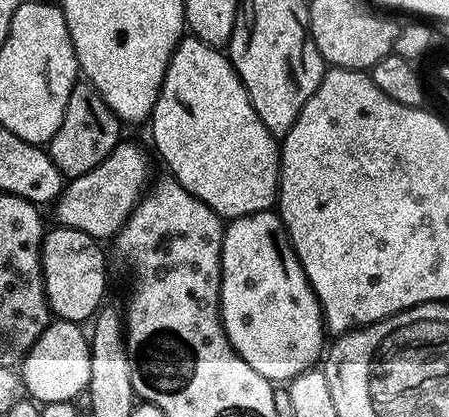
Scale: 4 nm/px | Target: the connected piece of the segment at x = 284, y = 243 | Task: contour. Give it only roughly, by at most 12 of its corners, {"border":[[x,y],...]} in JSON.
{"border":[[273,210],[222,232],[222,324],[256,373],[324,351],[322,310]]}

